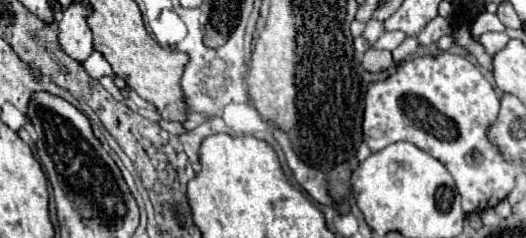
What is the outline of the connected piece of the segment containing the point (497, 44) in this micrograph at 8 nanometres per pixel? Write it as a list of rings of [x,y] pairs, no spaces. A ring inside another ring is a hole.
[[[486,32],[486,34],[482,34],[480,36],[480,44],[486,48],[486,52],[492,56],[492,54],[496,54],[498,50],[502,50],[504,46],[506,46],[506,42],[508,42],[508,34],[506,32]]]

